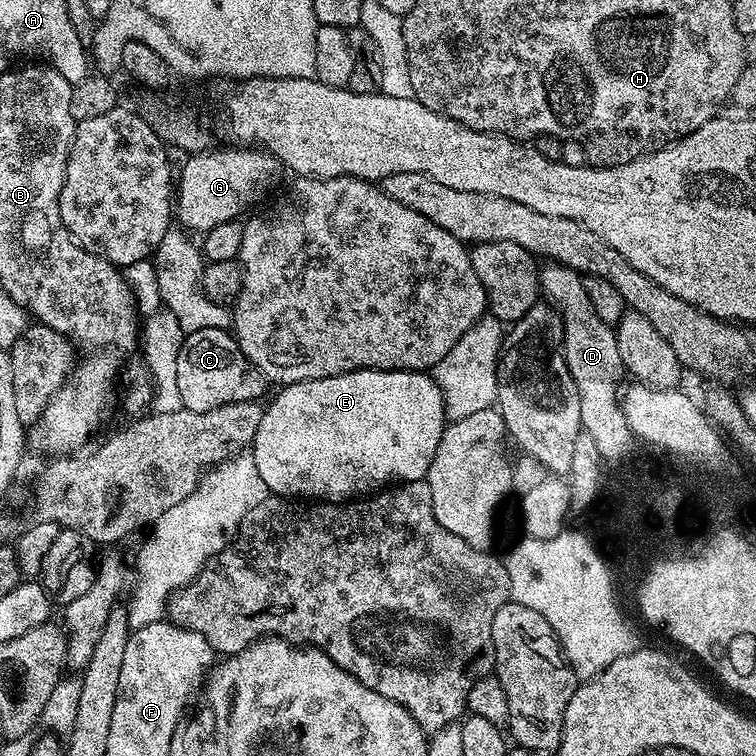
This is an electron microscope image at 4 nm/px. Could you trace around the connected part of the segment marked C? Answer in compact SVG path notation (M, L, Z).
M223 328L185 335L178 354L177 380L183 407L192 412L214 410L230 402L259 401L266 385L264 375L242 354L235 335Z

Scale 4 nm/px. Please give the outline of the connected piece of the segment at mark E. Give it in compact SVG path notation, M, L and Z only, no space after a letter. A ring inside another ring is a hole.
M363 368L357 372L343 372L330 378L286 384L279 390L281 392L272 401L267 401L262 414L262 422L258 422L258 434L254 434L250 445L252 461L258 473L262 474L269 493L285 498L311 498L316 502L351 502L357 498L367 497L377 490L387 489L397 482L422 480L427 477L431 460L434 458L435 450L438 448L439 440L446 427L442 390L438 390L438 386L427 371L383 372L377 368Z

